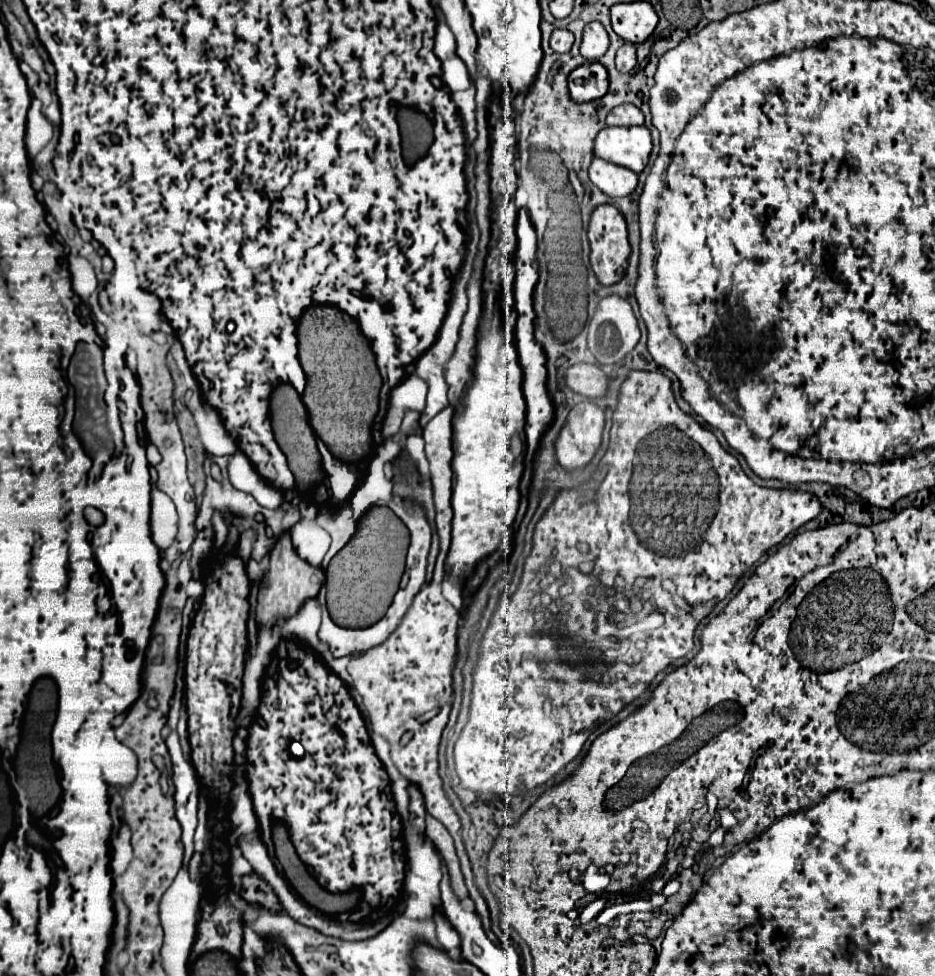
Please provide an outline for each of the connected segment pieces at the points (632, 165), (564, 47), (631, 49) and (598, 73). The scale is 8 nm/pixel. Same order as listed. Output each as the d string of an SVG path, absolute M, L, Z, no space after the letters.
M605 126L595 138L595 156L617 166L641 172L651 154L651 132L645 126L609 128Z
M555 30L553 34L551 34L551 48L555 50L555 52L569 52L571 50L571 46L573 46L573 34L569 32L569 30Z
M623 44L619 50L617 50L617 58L615 58L615 64L617 64L617 70L619 72L629 72L633 66L635 66L635 44Z
M585 62L569 74L567 86L569 86L569 96L573 102L597 100L597 98L605 96L607 88L609 88L607 70L599 62L595 62L595 64Z

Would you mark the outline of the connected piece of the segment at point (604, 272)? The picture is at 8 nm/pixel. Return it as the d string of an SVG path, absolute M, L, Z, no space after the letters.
M611 204L597 206L591 214L587 236L591 244L591 268L597 280L603 286L619 282L619 268L621 272L627 268L631 252L623 214Z

